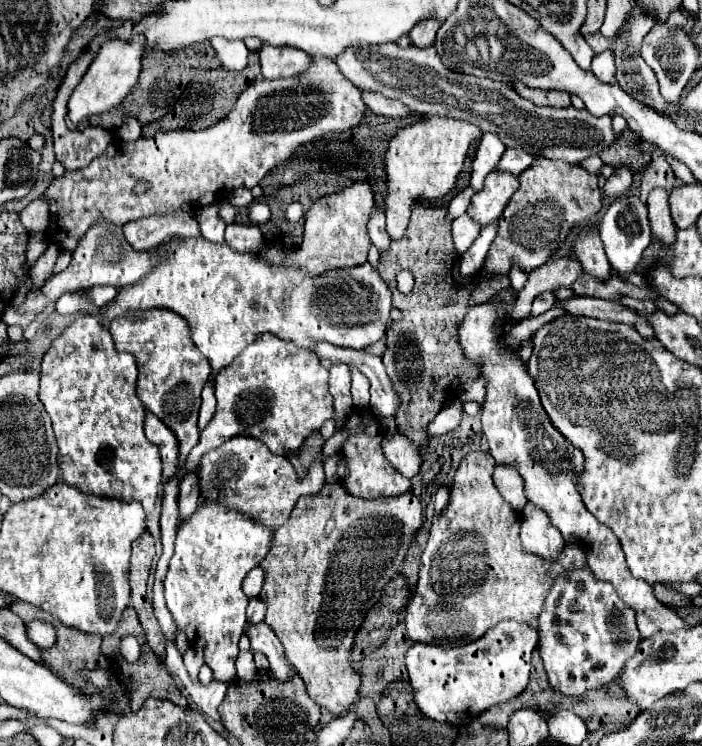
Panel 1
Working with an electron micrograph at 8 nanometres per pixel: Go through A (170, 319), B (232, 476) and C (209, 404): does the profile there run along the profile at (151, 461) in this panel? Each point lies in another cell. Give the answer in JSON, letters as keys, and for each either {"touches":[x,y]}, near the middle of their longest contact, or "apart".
{"A":{"touches":[135,363]},"B":"apart","C":"apart"}

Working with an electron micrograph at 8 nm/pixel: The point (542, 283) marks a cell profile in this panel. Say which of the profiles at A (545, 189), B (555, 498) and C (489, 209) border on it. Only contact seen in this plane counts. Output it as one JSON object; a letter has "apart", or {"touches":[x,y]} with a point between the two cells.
{"A":{"touches":[541,264]},"B":{"touches":[513,305]},"C":"apart"}

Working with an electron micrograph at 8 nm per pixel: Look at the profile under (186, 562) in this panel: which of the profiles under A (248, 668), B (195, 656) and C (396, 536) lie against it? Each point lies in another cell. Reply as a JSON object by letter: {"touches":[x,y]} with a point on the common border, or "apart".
{"A":{"touches":[235,666]},"B":{"touches":[201,649]},"C":{"touches":[270,549]}}

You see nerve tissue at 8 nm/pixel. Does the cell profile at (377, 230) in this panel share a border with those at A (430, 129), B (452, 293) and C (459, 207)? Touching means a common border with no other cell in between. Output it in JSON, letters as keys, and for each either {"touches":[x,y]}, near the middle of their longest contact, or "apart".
{"A":{"touches":[385,226]},"B":{"touches":[387,248]},"C":"apart"}

